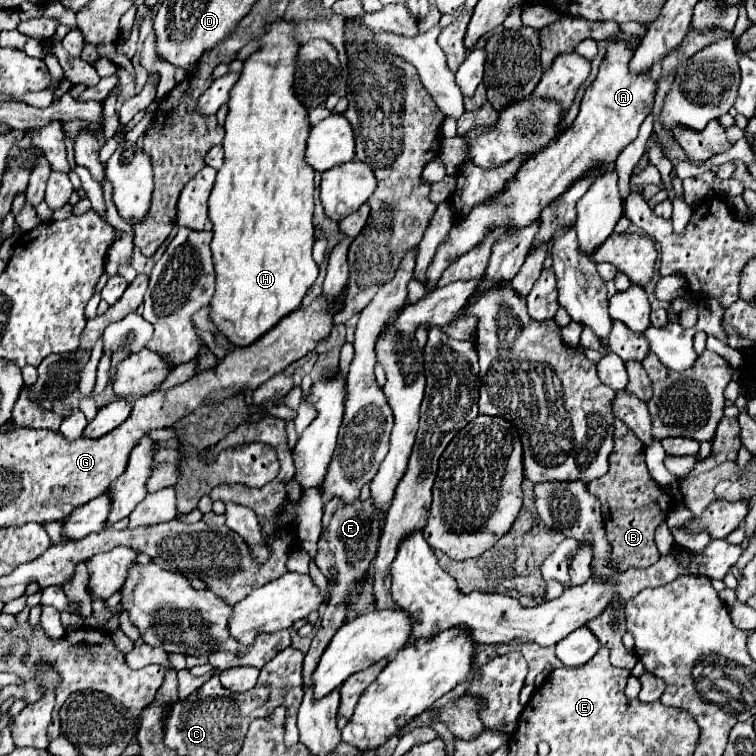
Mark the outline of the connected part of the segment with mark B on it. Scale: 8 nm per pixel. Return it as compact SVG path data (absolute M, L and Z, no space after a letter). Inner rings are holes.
M615 420L613 438L615 446L609 456L609 472L587 484L587 492L591 492L601 502L603 522L612 547L611 566L618 570L647 568L657 562L655 532L663 522L667 522L673 498L651 476L645 464L645 448L635 432L631 432L621 420Z

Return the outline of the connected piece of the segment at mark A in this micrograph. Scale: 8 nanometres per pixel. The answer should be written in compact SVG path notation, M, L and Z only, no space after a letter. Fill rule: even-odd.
M609 42L607 56L601 62L597 80L587 88L579 114L571 128L565 128L547 148L533 154L519 170L517 180L513 180L499 198L493 202L479 204L471 210L471 214L457 222L451 232L447 234L443 246L439 246L439 254L435 254L435 262L429 266L429 286L435 288L441 272L447 264L465 254L467 250L475 248L491 226L509 226L509 228L523 228L529 226L533 220L539 218L541 210L555 200L575 178L581 178L587 170L595 166L609 164L617 158L617 154L637 138L639 126L643 124L645 116L651 112L653 96L655 96L655 80L649 74L631 74L627 70L627 62L635 52L633 44L625 42Z

